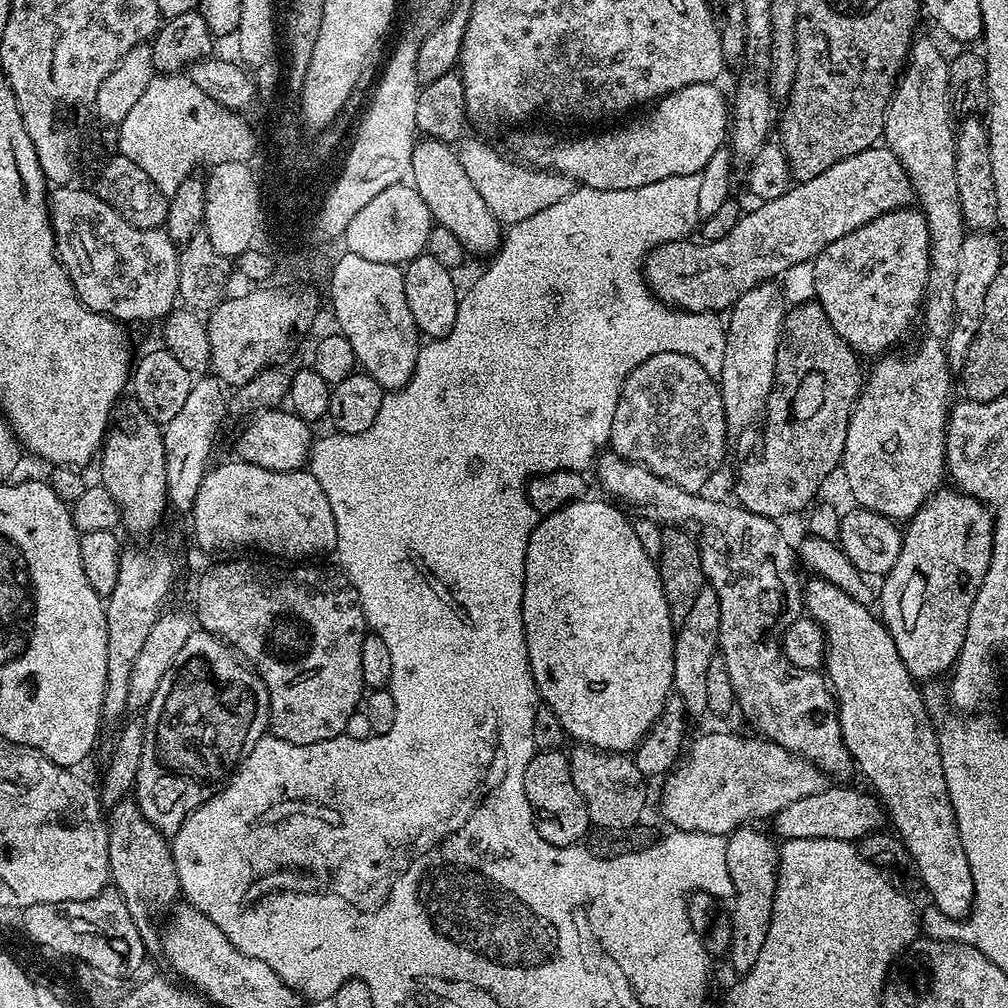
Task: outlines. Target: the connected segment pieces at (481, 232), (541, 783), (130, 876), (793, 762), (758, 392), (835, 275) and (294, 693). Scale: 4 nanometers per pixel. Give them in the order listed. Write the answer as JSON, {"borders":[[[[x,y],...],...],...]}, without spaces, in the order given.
{"borders":[[[[421,139],[413,146],[410,184],[426,202],[433,221],[446,227],[458,238],[465,253],[487,257],[495,253],[502,239],[502,225],[490,214],[490,206],[482,202],[482,194],[474,190],[474,182],[466,178],[466,170],[462,170],[457,149],[447,143],[434,139]]],[[[537,751],[526,766],[524,789],[532,807],[532,817],[536,820],[536,829],[543,840],[559,848],[570,848],[583,841],[580,839],[590,829],[588,811],[586,802],[582,802],[582,794],[578,794],[578,786],[574,786],[574,778],[570,778],[570,762],[563,751]]],[[[132,798],[119,800],[111,805],[106,823],[108,825],[108,874],[111,883],[126,902],[126,910],[130,910],[130,918],[134,918],[145,949],[152,950],[152,947],[155,944],[157,947],[162,940],[158,924],[156,928],[156,919],[164,911],[167,913],[181,895],[180,879],[176,873],[169,841],[157,828],[150,826],[150,822],[146,822],[142,810]]],[[[708,732],[705,736],[698,737],[696,741],[694,741],[695,739],[691,741],[682,763],[663,781],[663,783],[665,782],[664,789],[660,792],[660,812],[672,823],[671,827],[673,829],[682,832],[701,832],[702,834],[718,834],[719,836],[727,837],[745,822],[751,821],[748,820],[751,816],[771,818],[776,815],[778,810],[782,810],[782,806],[790,806],[790,802],[798,802],[798,798],[806,798],[810,794],[818,794],[826,787],[825,773],[821,772],[811,760],[803,759],[794,752],[787,752],[782,746],[778,746],[763,738],[755,739],[751,740],[748,736],[735,736],[732,732]]],[[[776,282],[759,284],[746,290],[746,294],[742,294],[742,298],[738,298],[738,302],[732,305],[727,313],[726,350],[722,370],[718,375],[718,387],[724,407],[724,423],[731,435],[733,432],[734,435],[740,436],[747,428],[752,428],[755,424],[757,427],[761,423],[764,408],[767,406],[767,398],[774,382],[775,352],[778,350],[780,335],[784,329],[785,315],[786,301],[781,292],[781,285]]],[[[909,206],[882,214],[874,218],[874,222],[838,238],[838,242],[830,242],[830,246],[826,246],[826,250],[822,250],[816,257],[815,302],[825,311],[833,330],[861,357],[876,358],[895,349],[892,347],[903,338],[912,324],[912,319],[921,315],[928,291],[928,271],[932,265],[928,253],[931,245],[928,223],[923,212]]],[[[228,560],[225,564],[213,563],[212,567],[203,573],[205,576],[201,578],[200,585],[196,588],[195,619],[203,631],[220,637],[225,644],[232,645],[262,678],[268,691],[268,722],[271,735],[282,738],[291,744],[327,744],[343,737],[340,735],[347,730],[356,708],[358,712],[362,704],[362,697],[366,692],[362,678],[362,642],[366,635],[366,625],[364,611],[360,605],[360,595],[358,590],[354,590],[354,586],[343,571],[337,570],[335,567],[333,567],[334,569],[315,568],[312,562],[300,562],[297,563],[300,564],[297,568],[279,568],[276,565],[279,563],[264,560]]]]}

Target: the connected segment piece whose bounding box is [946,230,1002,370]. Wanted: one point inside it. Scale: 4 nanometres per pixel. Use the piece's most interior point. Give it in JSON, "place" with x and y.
{"place":[979,259]}

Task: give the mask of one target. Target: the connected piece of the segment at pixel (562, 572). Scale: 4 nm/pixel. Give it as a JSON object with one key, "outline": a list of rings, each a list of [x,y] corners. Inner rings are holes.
{"outline":[[[575,500],[565,508],[559,508],[543,517],[537,523],[535,530],[528,535],[526,558],[524,559],[524,593],[522,594],[522,622],[524,623],[524,637],[532,677],[536,683],[539,699],[558,714],[558,722],[562,722],[565,733],[572,736],[580,744],[589,744],[592,748],[601,748],[607,752],[631,753],[648,731],[660,711],[664,708],[670,693],[673,691],[674,678],[674,621],[666,594],[662,590],[662,578],[657,561],[642,550],[642,542],[638,542],[638,534],[634,534],[632,520],[619,512],[621,509],[615,503],[604,500]]]}

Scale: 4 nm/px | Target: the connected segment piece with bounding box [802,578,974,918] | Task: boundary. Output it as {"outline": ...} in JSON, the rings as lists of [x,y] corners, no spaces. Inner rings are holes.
{"outline":[[[812,578],[807,584],[808,581],[802,588],[804,604],[808,607],[807,615],[824,630],[826,679],[838,705],[844,745],[848,747],[858,772],[872,783],[871,791],[886,809],[895,835],[912,855],[919,883],[924,883],[925,890],[932,895],[931,903],[943,916],[967,917],[972,911],[974,878],[970,874],[970,862],[966,862],[966,850],[962,850],[962,838],[958,834],[958,822],[942,770],[938,728],[928,717],[931,715],[924,704],[923,691],[906,670],[898,646],[894,646],[894,638],[873,609],[871,612],[862,601],[843,592],[832,580]]]}

